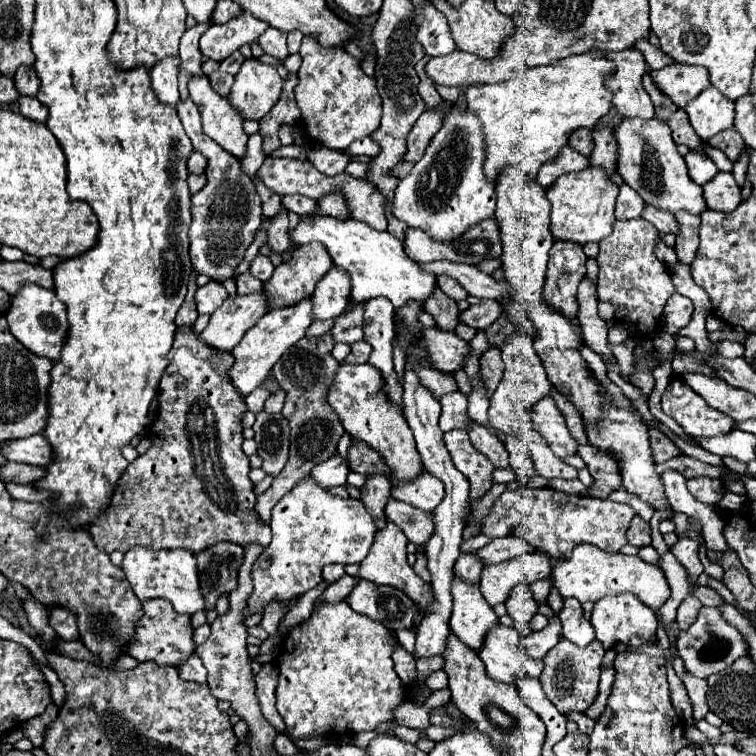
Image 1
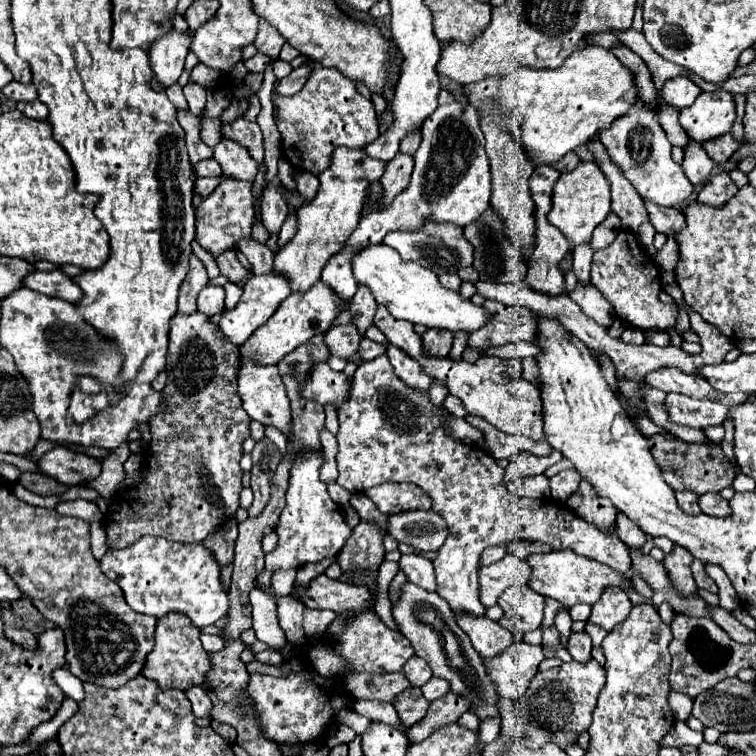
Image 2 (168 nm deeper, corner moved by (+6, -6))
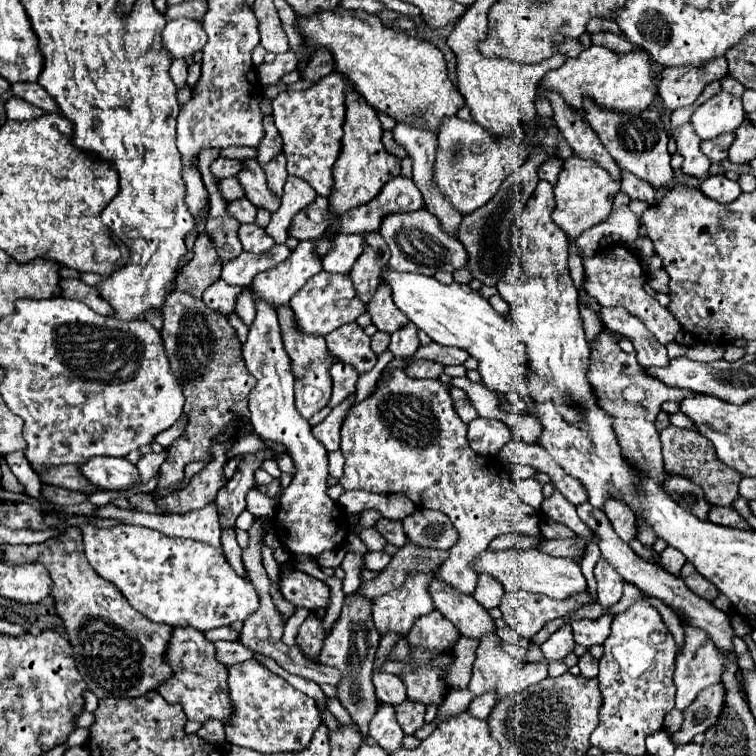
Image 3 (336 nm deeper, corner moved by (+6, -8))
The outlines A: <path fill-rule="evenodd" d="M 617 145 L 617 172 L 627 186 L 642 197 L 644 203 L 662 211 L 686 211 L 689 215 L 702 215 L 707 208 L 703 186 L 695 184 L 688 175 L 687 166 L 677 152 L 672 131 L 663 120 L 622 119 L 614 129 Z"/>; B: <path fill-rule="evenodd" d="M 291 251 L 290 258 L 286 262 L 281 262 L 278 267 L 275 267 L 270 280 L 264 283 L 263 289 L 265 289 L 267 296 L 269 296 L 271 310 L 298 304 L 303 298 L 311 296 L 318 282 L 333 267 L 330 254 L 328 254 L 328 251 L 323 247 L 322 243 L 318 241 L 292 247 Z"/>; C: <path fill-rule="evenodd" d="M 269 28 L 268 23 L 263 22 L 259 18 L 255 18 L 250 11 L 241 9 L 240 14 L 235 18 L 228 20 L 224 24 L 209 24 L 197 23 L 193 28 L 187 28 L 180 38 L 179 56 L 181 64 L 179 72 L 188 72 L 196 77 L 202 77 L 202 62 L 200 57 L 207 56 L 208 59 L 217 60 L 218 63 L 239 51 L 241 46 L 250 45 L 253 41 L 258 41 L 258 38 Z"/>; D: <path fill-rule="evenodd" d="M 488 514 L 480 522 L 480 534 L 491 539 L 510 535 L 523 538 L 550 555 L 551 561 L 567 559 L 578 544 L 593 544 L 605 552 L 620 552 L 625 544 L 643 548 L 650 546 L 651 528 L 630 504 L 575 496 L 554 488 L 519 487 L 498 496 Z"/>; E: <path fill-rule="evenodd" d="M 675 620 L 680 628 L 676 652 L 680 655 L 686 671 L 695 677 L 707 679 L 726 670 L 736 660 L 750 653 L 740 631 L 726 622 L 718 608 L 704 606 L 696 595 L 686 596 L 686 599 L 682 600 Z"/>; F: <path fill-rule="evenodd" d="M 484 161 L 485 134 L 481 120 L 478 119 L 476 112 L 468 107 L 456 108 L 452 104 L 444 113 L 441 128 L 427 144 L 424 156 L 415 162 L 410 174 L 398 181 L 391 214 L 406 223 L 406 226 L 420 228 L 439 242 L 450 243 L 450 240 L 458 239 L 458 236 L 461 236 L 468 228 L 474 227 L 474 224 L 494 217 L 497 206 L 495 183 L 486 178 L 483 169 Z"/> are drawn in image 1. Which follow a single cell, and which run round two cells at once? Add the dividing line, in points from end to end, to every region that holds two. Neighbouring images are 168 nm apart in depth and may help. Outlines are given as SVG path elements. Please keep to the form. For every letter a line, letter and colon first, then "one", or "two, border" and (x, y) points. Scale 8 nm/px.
A: one
B: one
C: two, border (210, 24), (199, 37), (198, 47), (202, 54)
D: two, border (635, 514), (629, 521), (625, 531), (625, 536), (629, 543)
E: two, border (702, 604), (691, 624), (686, 629), (680, 631)
F: one

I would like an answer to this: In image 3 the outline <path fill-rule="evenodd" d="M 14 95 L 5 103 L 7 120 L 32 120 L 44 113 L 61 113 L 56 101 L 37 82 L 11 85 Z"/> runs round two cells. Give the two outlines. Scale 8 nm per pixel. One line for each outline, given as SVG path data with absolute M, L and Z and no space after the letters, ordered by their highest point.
M20 82L11 85L17 98L44 110L45 113L61 113L56 101L37 82Z
M13 95L7 101L5 103L7 120L32 120L33 118L39 118L45 113L43 109L17 98L16 95Z

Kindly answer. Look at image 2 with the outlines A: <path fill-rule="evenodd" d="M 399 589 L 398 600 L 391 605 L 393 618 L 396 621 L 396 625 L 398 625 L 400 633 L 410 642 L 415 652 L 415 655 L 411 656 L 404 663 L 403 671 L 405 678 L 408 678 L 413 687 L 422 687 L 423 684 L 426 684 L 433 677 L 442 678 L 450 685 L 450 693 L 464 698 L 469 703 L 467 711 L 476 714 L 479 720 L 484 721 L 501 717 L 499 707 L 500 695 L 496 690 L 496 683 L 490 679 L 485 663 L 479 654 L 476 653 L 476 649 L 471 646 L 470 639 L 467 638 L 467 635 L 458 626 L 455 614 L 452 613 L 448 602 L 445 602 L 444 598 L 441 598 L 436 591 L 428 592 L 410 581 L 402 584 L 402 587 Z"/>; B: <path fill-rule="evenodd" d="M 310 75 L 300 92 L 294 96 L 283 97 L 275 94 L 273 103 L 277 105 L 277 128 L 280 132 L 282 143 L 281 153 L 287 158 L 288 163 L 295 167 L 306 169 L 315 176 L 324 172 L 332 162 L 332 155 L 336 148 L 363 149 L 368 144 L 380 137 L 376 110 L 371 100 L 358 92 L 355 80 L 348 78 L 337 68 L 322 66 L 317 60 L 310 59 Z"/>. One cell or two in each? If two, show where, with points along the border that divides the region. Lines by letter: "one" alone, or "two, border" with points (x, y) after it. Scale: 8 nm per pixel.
A: two, border (415, 655), (419, 655), (423, 659), (431, 669), (433, 676)
B: one

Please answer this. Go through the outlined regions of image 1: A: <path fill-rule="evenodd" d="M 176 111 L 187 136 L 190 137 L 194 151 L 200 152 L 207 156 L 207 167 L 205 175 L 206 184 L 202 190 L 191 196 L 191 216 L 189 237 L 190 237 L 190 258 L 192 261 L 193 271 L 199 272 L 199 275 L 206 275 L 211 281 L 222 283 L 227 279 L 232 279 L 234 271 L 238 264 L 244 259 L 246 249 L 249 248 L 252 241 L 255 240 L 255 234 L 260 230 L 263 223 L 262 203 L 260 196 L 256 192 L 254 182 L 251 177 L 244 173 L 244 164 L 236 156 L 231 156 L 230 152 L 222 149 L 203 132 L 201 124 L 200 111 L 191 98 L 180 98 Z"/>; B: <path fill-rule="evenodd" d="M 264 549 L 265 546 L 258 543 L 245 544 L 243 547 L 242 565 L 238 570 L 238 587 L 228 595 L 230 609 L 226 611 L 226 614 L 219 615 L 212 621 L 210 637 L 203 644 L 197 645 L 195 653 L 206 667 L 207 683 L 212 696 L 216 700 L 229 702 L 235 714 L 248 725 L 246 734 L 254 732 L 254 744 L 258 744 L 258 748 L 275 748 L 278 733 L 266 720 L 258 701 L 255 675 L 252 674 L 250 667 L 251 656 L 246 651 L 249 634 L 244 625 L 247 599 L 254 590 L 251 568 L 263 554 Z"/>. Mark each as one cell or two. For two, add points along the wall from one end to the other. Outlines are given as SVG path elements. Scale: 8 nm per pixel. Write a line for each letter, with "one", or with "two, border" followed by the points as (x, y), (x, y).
A: one
B: one

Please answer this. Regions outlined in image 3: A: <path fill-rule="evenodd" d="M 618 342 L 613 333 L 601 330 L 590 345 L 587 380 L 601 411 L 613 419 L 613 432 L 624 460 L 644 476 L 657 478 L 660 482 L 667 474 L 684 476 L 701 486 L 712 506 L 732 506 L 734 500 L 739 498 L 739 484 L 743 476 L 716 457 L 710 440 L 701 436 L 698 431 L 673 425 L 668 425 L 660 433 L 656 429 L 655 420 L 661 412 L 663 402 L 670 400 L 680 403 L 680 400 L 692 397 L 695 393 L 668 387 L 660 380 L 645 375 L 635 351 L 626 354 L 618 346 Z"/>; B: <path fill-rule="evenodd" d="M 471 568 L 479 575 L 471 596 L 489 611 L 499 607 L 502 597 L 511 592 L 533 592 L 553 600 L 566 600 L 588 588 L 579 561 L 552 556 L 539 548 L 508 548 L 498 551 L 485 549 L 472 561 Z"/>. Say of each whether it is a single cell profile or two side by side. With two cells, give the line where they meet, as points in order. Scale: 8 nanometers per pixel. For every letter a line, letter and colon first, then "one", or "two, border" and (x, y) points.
A: two, border (659, 433), (661, 454), (665, 474)
B: two, border (479, 575), (490, 575), (506, 593)

